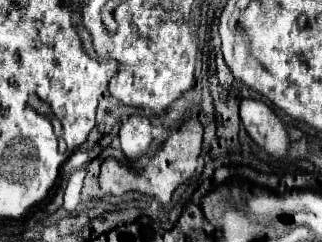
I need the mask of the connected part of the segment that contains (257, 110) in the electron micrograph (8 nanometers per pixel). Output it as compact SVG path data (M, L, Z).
M244 98L240 102L240 120L250 138L268 154L272 154L274 158L282 158L288 152L286 128L264 102Z

